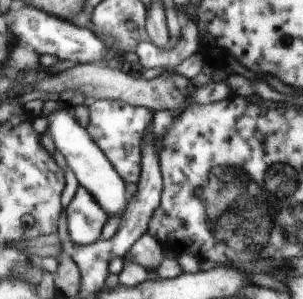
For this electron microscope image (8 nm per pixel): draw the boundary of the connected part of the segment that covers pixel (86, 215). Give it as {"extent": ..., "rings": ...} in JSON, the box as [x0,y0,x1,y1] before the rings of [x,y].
{"extent":[66,185,105,245],"rings":[[[78,185],[66,211],[68,238],[79,245],[97,241],[105,219],[104,209],[82,185]]]}

